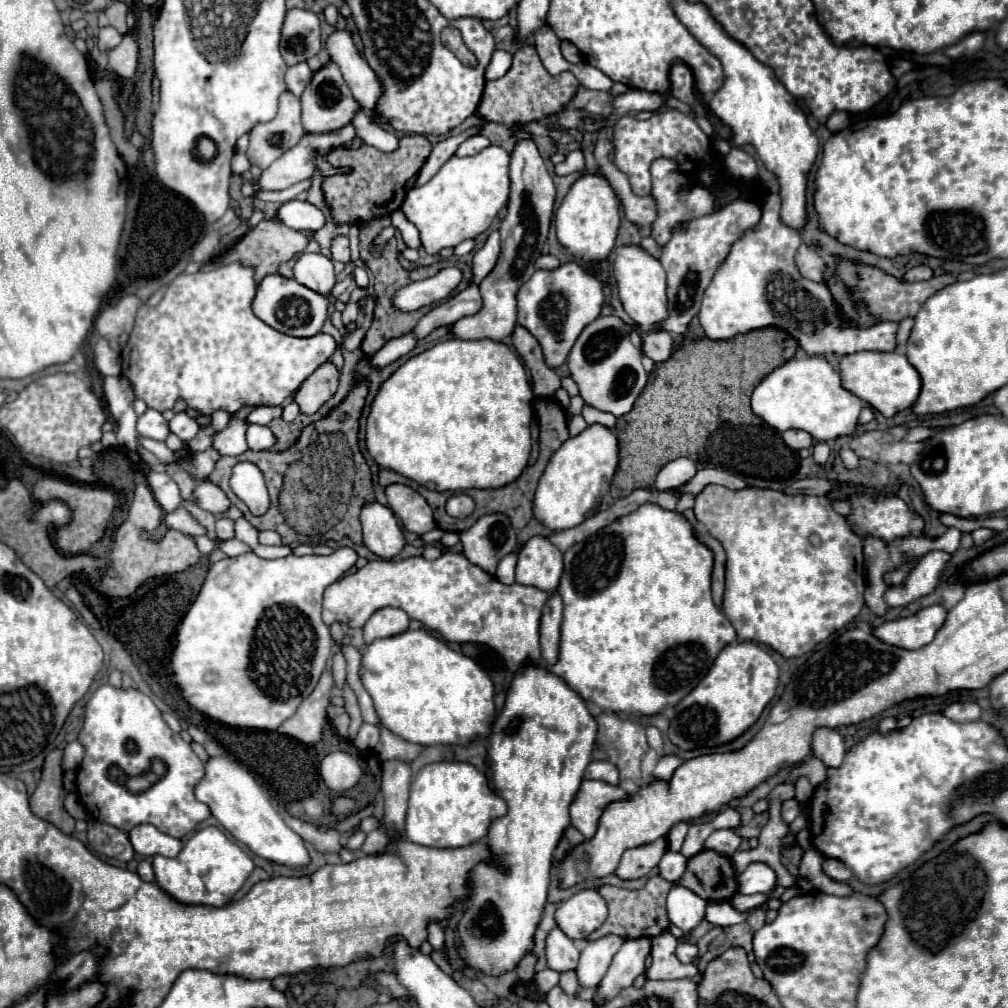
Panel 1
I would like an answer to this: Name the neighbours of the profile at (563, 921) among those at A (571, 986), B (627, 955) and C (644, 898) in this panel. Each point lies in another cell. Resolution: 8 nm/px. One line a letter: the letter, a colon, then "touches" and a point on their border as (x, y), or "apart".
A: apart
B: apart
C: touches (606, 915)

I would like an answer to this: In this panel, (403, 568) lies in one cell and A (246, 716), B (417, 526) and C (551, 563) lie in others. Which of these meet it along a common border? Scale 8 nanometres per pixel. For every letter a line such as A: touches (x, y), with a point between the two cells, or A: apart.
A: touches (322, 599)
B: apart
C: touches (533, 586)

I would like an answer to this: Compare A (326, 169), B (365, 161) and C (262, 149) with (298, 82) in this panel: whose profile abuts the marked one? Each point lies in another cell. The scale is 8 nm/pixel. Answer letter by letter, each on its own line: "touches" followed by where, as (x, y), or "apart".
A: apart
B: apart
C: touches (292, 93)

